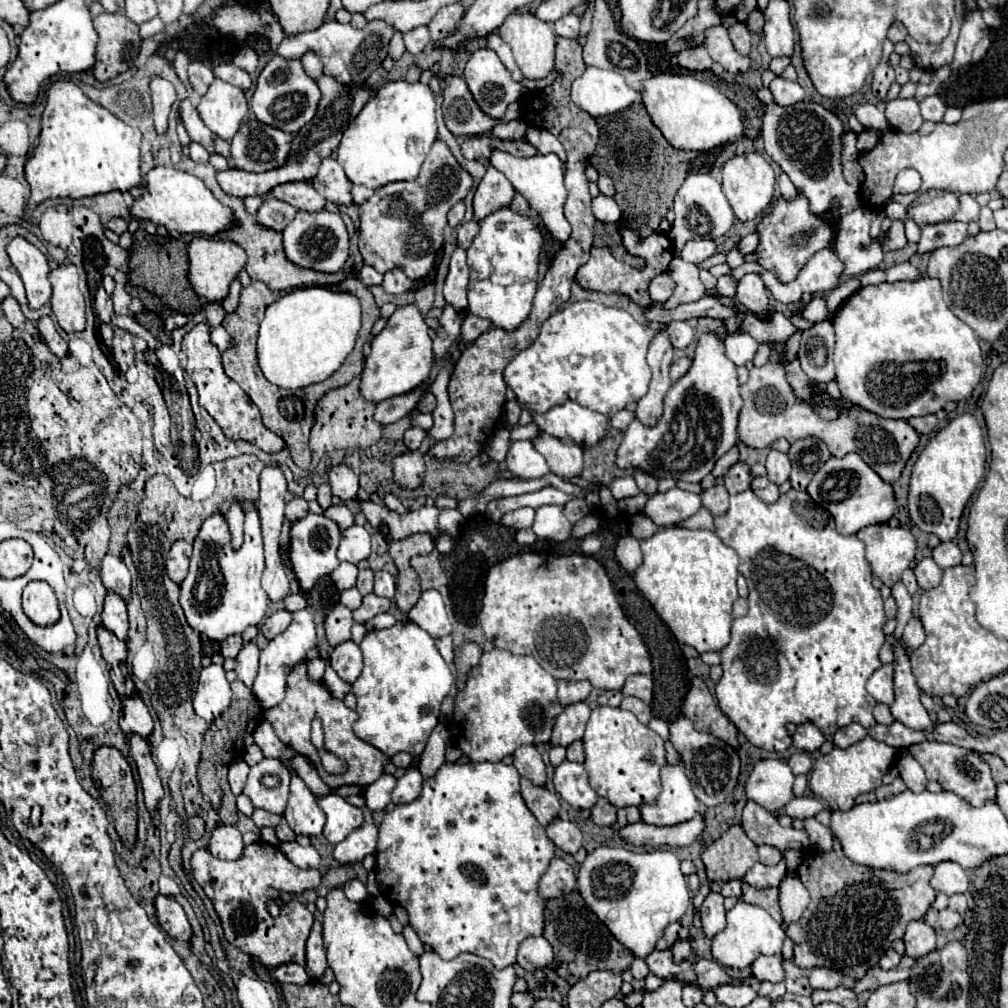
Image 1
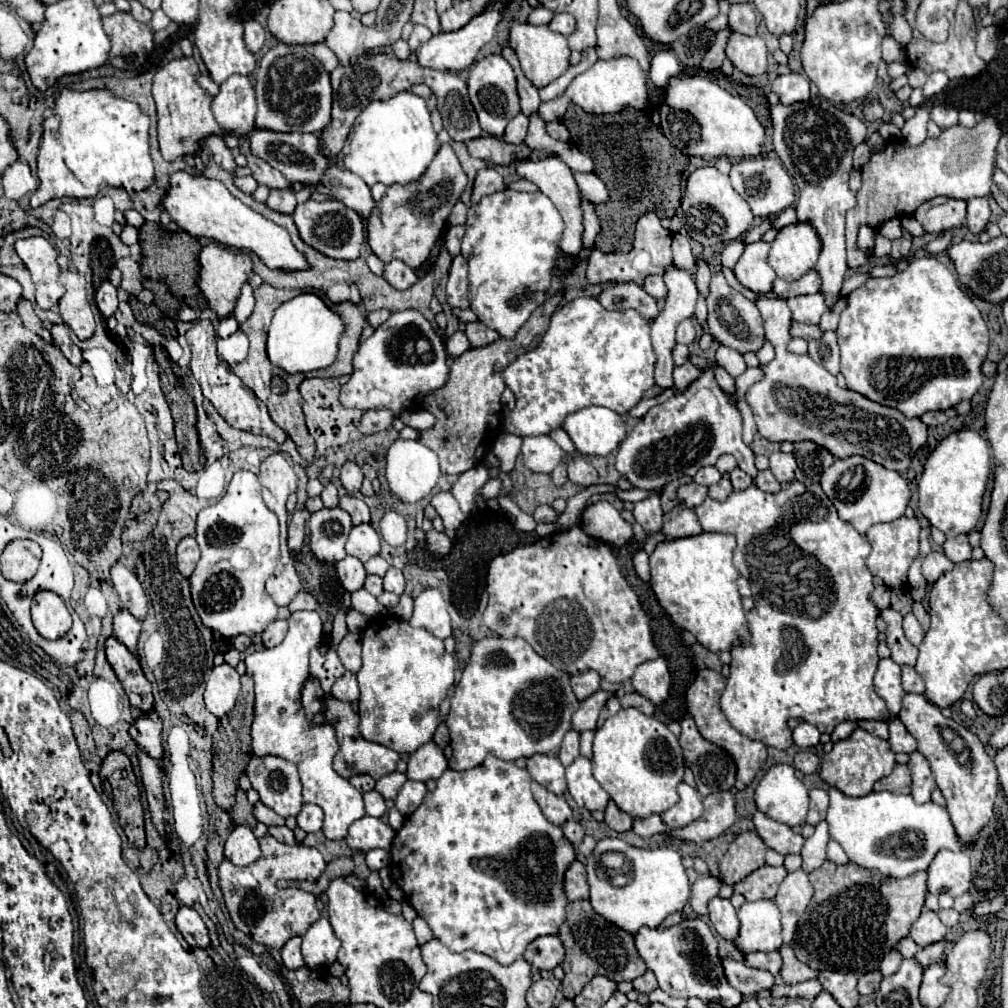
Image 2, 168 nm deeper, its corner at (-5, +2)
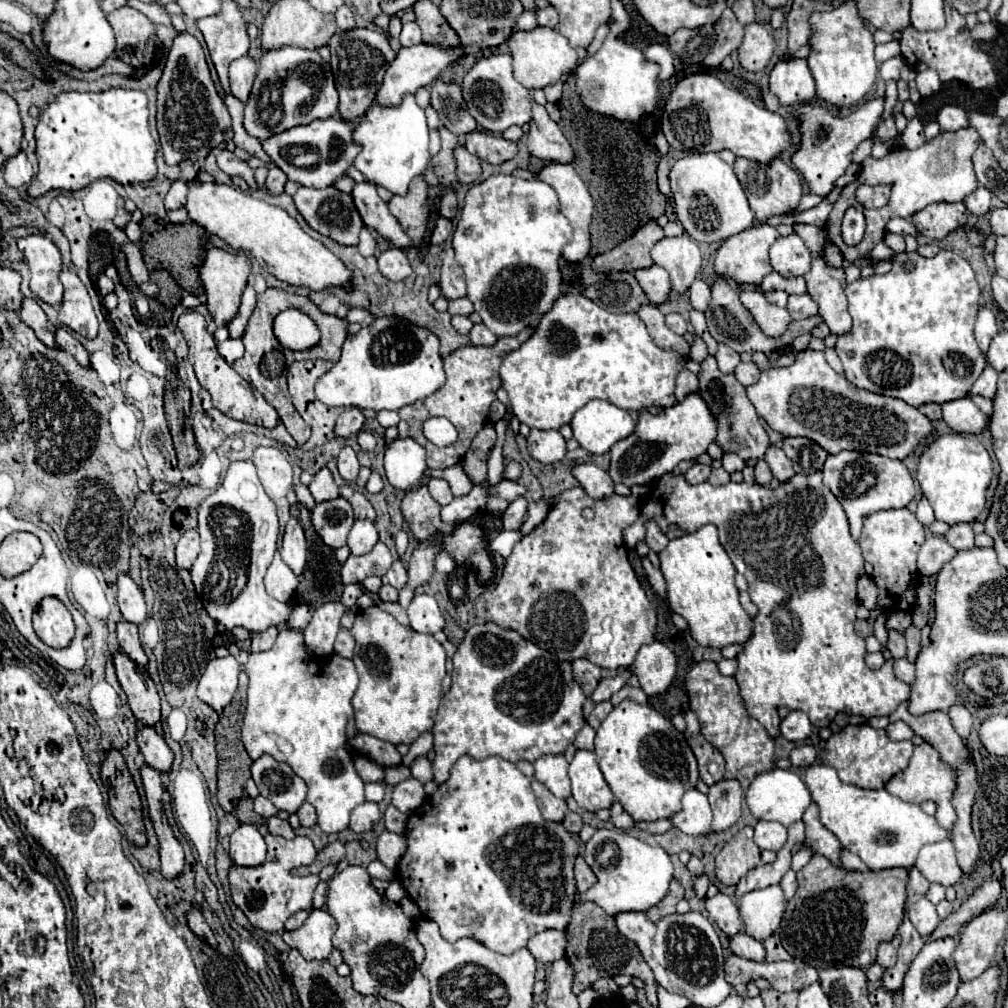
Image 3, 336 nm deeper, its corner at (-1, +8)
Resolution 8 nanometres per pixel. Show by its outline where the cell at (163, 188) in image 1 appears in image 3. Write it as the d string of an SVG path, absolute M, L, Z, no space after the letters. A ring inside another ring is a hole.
M194 184L188 192L186 210L190 220L200 224L206 232L220 236L236 250L252 254L266 272L286 284L310 290L344 288L346 292L352 292L352 272L344 266L344 262L320 240L310 238L284 208L256 200L234 186Z

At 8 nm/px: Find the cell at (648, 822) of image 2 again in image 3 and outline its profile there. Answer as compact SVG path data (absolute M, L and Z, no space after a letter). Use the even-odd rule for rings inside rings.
M656 820L656 822L640 822L638 824L640 830L644 832L650 832L650 834L664 834L672 828L672 822L670 820Z

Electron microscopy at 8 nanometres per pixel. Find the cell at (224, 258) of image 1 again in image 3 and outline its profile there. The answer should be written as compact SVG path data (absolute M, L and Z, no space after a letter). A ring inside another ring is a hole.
M210 248L206 252L206 260L200 268L200 278L204 282L204 290L208 296L208 302L206 302L208 312L218 326L228 326L232 322L232 316L236 316L240 308L240 296L248 284L248 276L250 276L250 260L244 252L230 254L220 248Z

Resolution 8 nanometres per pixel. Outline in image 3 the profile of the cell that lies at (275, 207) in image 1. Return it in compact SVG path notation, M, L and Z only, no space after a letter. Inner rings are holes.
M272 166L272 168L270 168L270 174L268 174L268 180L266 180L266 190L272 192L272 194L280 194L280 192L284 192L286 180L288 180L288 178L284 176L284 172L282 172L280 168Z

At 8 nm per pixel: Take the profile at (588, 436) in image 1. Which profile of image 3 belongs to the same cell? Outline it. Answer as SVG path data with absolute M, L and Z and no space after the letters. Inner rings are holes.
M590 400L574 414L570 426L580 446L592 454L608 452L616 442L630 436L636 428L626 410L606 400Z

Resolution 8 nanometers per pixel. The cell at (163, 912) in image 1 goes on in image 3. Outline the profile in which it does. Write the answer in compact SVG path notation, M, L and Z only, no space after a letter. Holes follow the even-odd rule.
M192 908L192 910L188 912L188 926L190 926L190 930L192 930L198 938L202 938L204 942L208 942L214 950L218 948L218 942L216 942L216 936L214 936L212 928L208 926L208 922L204 920L204 916L202 916L202 912L200 912L198 908Z

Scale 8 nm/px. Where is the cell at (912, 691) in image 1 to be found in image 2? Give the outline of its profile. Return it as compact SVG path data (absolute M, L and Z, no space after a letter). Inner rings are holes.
M906 694L902 700L900 720L916 738L918 752L928 758L936 784L946 798L946 808L960 840L976 842L980 830L992 816L992 806L998 796L998 772L994 758L970 730L954 722L952 718L944 718L940 714L940 708L928 702L928 698L924 696Z

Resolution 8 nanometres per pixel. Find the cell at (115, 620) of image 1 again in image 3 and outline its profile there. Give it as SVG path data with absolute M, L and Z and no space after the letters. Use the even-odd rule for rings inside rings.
M120 622L118 624L118 642L124 654L128 654L130 660L134 660L138 666L148 666L148 656L144 652L144 648L140 646L140 638L138 638L138 626L130 624L130 622Z

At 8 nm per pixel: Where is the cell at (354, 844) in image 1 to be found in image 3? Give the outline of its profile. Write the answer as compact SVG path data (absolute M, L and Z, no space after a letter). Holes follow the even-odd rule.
M364 802L360 806L356 806L352 810L352 818L350 818L350 828L354 832L366 832L370 830L380 818L380 810L376 802Z

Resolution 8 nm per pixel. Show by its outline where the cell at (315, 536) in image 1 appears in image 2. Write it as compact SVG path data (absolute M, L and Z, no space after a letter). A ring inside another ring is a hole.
M324 508L310 516L310 550L320 562L336 564L344 560L344 544L348 540L352 522L342 508Z

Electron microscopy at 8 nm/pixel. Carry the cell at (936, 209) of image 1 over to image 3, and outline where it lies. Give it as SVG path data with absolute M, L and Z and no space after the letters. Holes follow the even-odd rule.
M940 202L940 204L930 204L918 214L914 214L912 224L916 224L916 230L922 236L932 240L942 240L950 232L962 228L966 224L966 218L968 210L962 202L956 204Z

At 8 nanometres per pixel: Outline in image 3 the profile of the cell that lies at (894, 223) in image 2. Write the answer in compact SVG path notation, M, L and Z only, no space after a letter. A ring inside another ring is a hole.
M892 218L892 220L886 224L886 232L888 232L888 234L900 234L900 236L906 236L906 234L918 236L914 224L908 222L908 220L904 220L904 218Z

